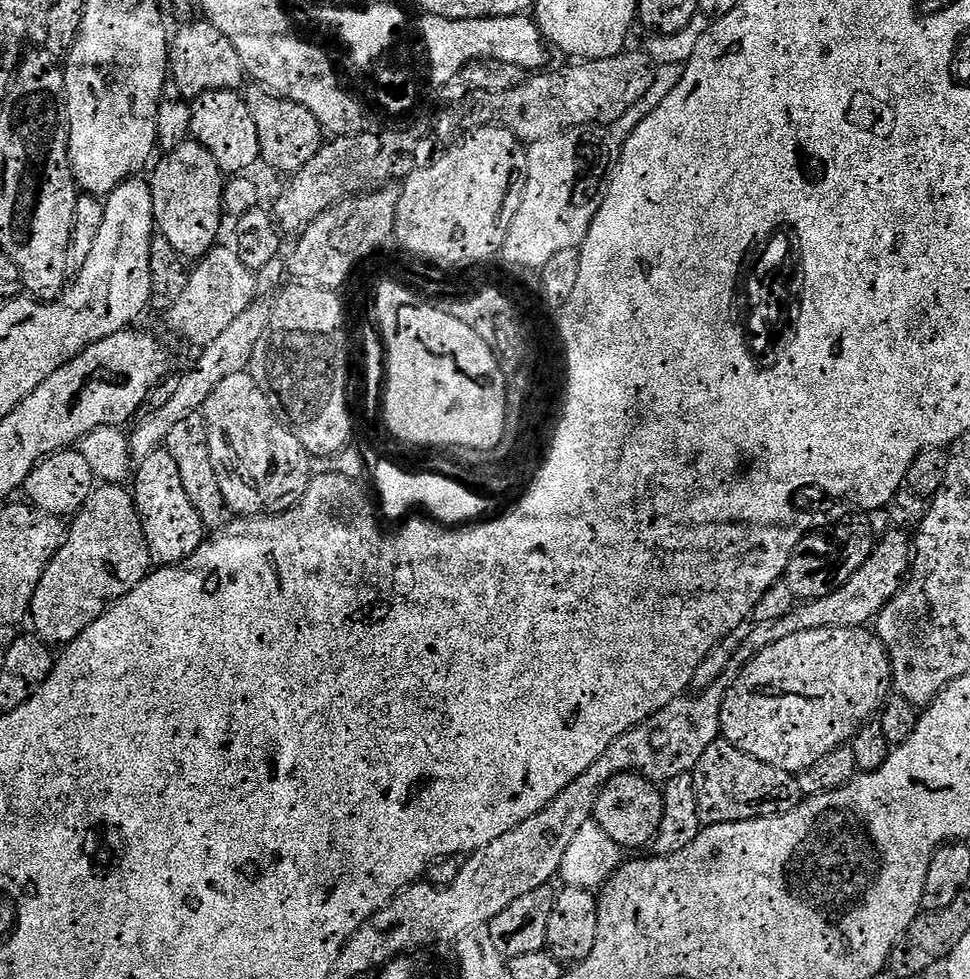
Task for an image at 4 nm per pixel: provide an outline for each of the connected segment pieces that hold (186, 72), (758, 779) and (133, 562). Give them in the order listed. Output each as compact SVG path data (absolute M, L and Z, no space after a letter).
M204 18L197 19L194 24L179 25L175 29L168 45L168 66L171 83L178 86L184 99L189 102L214 90L235 92L241 87L239 84L246 80L238 50L234 50L234 42L230 42L230 38L226 38L218 26L209 24Z
M721 738L706 746L706 754L692 767L694 794L705 825L729 824L763 816L781 816L794 810L801 802L796 776L752 758Z
M101 483L93 487L90 498L80 507L79 512L71 517L66 539L56 552L56 557L46 566L38 590L34 590L30 609L30 624L37 636L50 646L67 646L76 640L96 621L108 607L117 603L134 586L138 586L148 577L153 567L152 559L146 546L140 515L131 491L119 484Z

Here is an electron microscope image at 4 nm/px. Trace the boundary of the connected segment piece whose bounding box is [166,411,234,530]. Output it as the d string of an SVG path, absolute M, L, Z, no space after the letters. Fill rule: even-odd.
M199 411L190 413L170 432L166 450L174 458L178 474L182 474L182 490L186 490L186 498L194 502L194 510L198 510L205 529L219 530L231 524L234 513L222 494L222 486L218 486L218 474L214 474L208 430L204 427L204 418Z

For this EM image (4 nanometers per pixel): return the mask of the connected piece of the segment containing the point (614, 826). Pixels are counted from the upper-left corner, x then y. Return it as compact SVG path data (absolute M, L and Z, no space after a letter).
M624 772L600 789L596 796L594 823L606 830L606 834L614 838L621 850L644 848L647 844L649 847L658 834L663 809L664 797L653 781L647 780L645 776L637 776L634 772Z

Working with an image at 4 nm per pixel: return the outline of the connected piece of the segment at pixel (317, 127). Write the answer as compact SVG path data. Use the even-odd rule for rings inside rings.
M252 86L246 92L250 118L254 118L254 126L258 126L258 142L260 143L260 158L269 164L276 172L291 174L302 170L318 154L318 150L326 143L326 129L302 106L285 96L278 96L263 86Z

